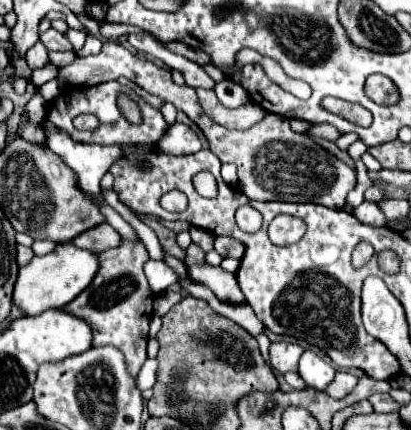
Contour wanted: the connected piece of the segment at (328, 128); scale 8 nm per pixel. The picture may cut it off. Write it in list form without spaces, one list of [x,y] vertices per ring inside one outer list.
[[[327,123],[312,124],[311,131],[309,131],[309,133],[311,133],[311,135],[319,135],[319,137],[325,137],[325,139],[329,139],[329,141],[333,141],[335,137],[339,137],[337,129]]]

